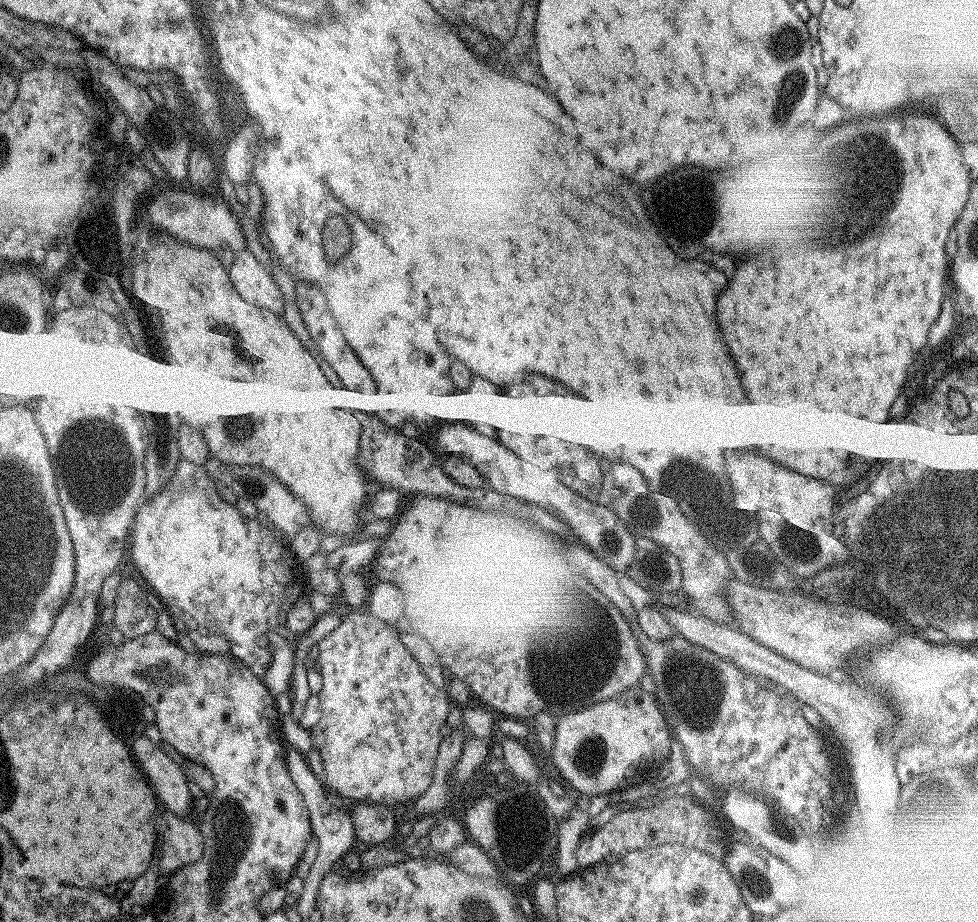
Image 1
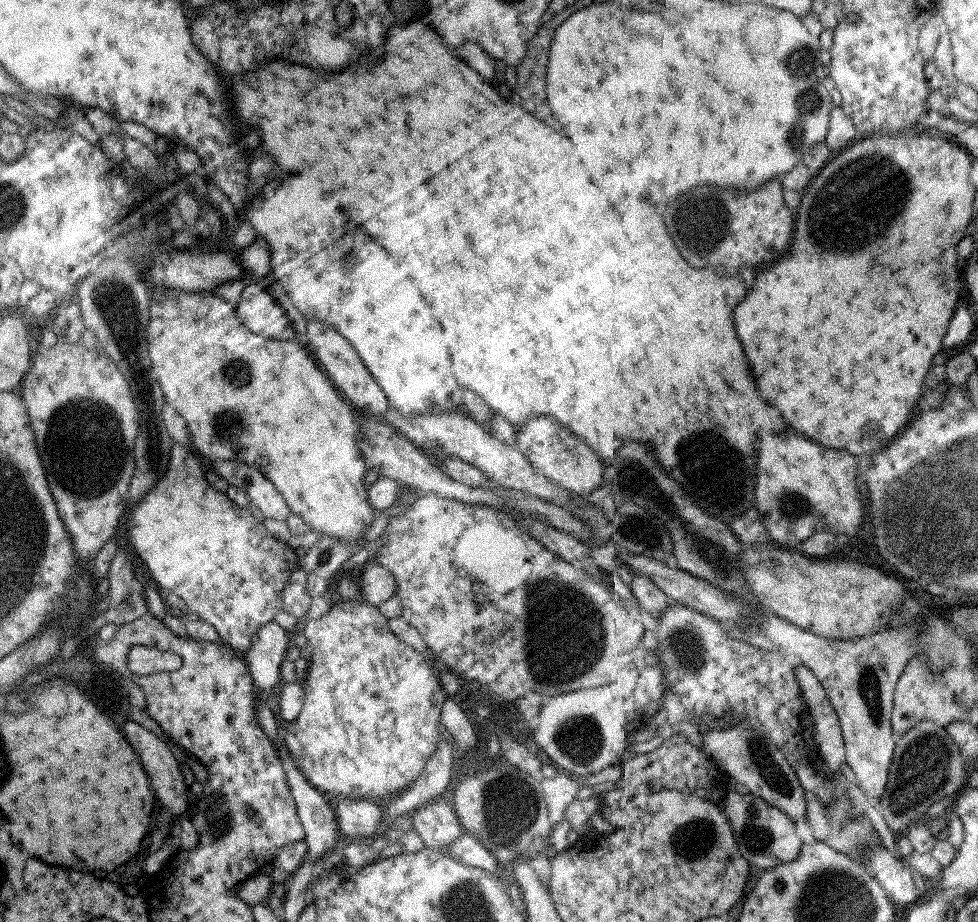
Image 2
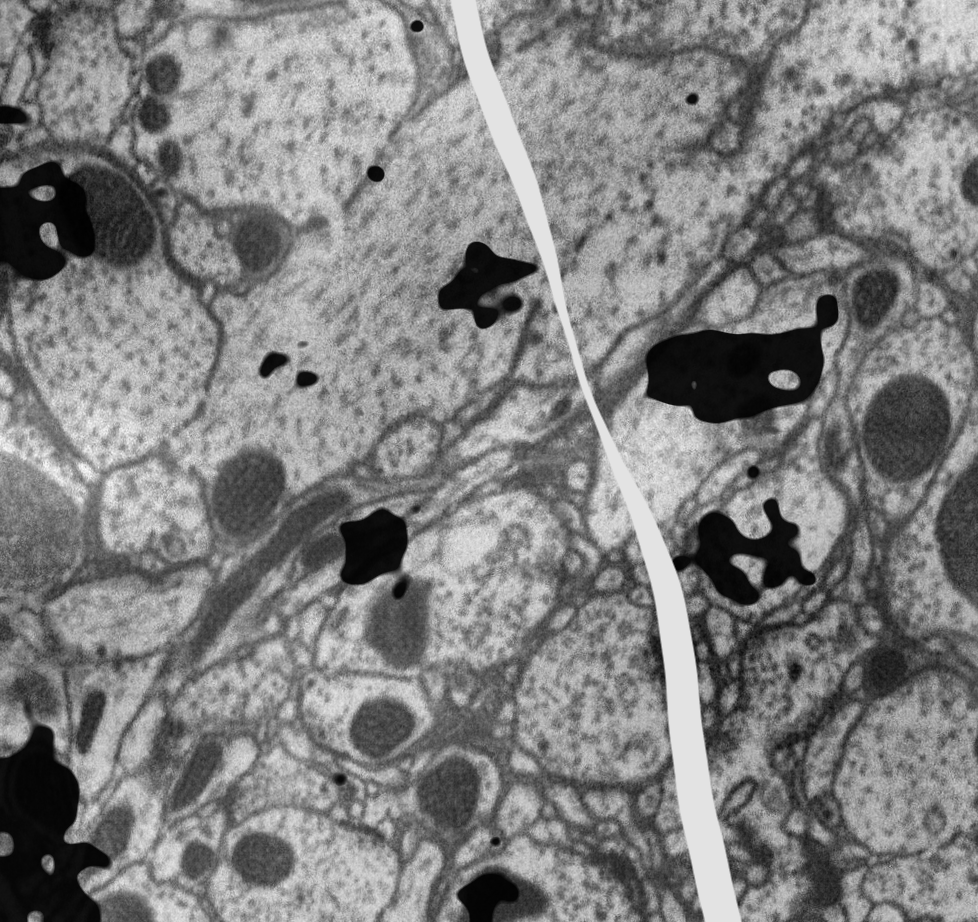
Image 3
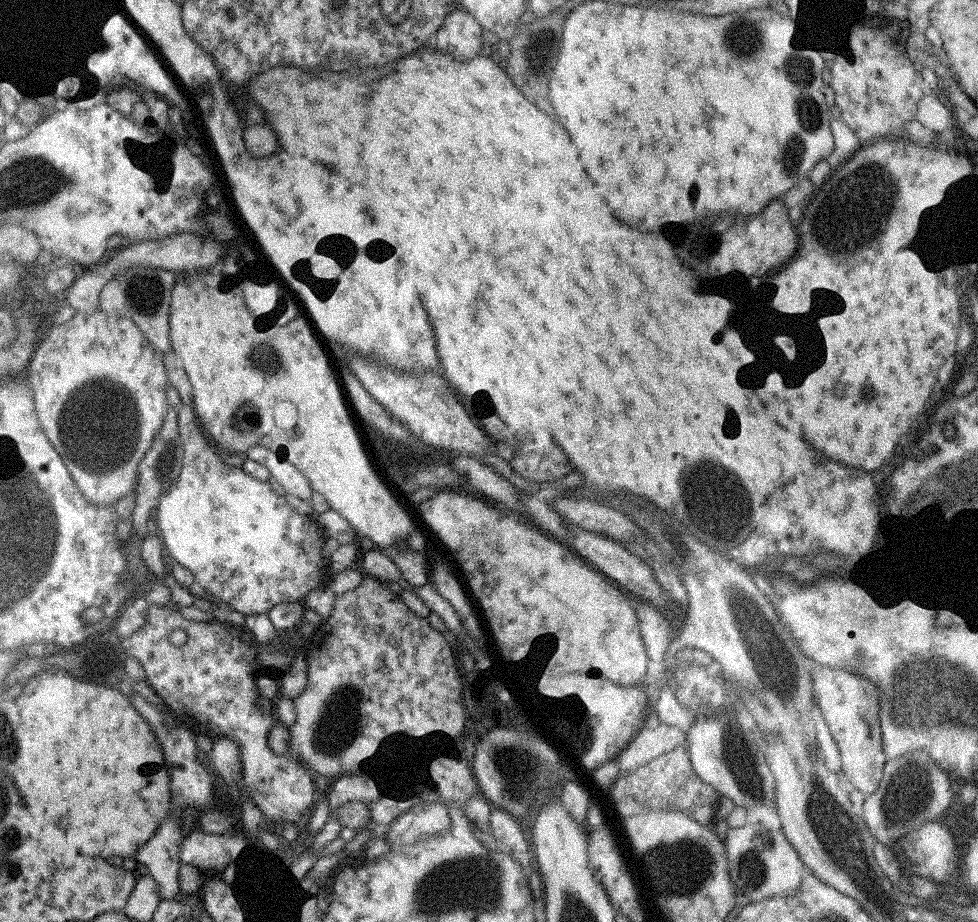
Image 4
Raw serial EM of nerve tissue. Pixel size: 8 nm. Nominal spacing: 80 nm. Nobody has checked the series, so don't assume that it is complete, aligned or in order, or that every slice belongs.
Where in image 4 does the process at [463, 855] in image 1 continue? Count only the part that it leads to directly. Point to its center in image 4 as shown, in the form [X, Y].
[510, 836]

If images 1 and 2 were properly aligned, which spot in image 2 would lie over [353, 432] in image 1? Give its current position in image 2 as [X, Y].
[340, 433]

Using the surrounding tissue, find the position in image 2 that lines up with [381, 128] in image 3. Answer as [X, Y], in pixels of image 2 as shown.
[584, 139]

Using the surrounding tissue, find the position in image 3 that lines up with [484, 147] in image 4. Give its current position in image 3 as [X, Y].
[474, 146]

